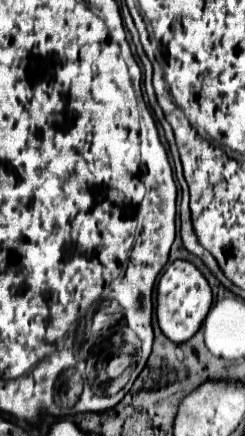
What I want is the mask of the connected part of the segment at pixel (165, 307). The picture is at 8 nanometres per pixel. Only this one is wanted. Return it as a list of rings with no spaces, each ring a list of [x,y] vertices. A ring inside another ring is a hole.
[[[174,260],[162,274],[156,296],[156,318],[164,336],[174,344],[190,340],[192,334],[196,334],[198,328],[202,326],[202,320],[206,318],[210,304],[212,304],[212,290],[202,272],[186,260]]]

